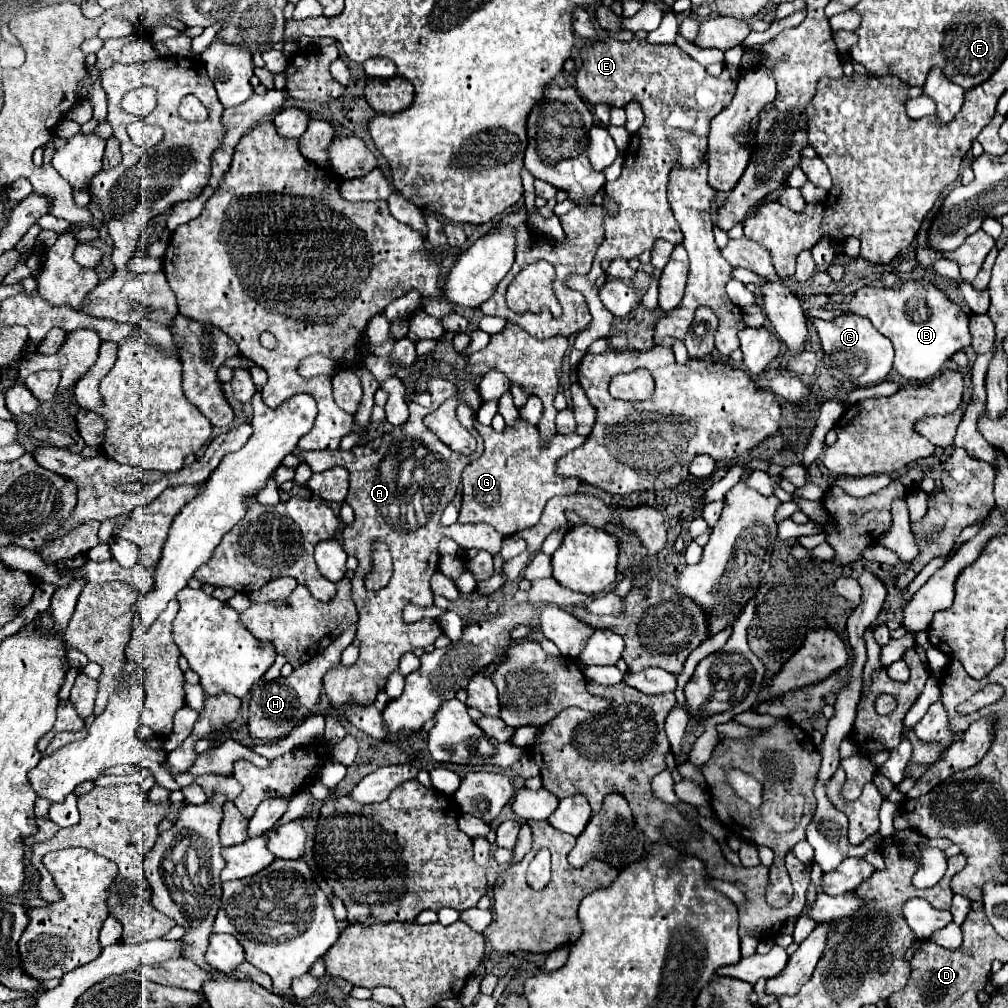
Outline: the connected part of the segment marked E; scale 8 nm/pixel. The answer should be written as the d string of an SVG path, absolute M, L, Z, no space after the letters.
M598 40L598 42L586 42L584 48L580 50L584 66L576 72L576 90L578 94L588 100L592 106L600 102L608 104L626 104L626 102L640 102L642 110L646 114L646 122L642 124L642 130L636 132L634 138L630 138L630 148L624 150L624 166L622 174L614 182L606 182L604 190L608 192L606 196L616 202L618 214L610 216L604 212L604 242L600 244L592 270L586 276L604 276L602 272L602 262L606 258L632 258L642 254L644 250L650 250L652 244L660 238L672 242L672 244L682 244L684 236L682 230L672 214L672 208L666 198L666 186L668 186L668 174L672 168L698 168L706 156L706 142L708 142L708 124L710 120L722 112L734 98L736 92L736 82L738 82L738 68L734 68L734 74L730 68L724 68L724 72L714 78L710 76L696 60L692 60L686 52L682 52L674 44L648 44L644 40L630 40L630 42L620 42L620 40Z

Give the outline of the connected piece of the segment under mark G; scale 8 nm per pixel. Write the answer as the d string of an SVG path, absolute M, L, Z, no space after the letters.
M518 420L514 426L506 426L506 432L498 434L492 426L474 424L476 430L484 438L484 454L468 464L462 472L462 508L460 508L460 524L476 524L486 522L498 534L510 536L522 530L528 530L538 524L546 502L554 496L570 496L576 494L580 480L566 478L556 472L556 464L562 456L580 448L586 442L586 436L580 434L556 434L552 440L552 448L540 448L538 428Z

